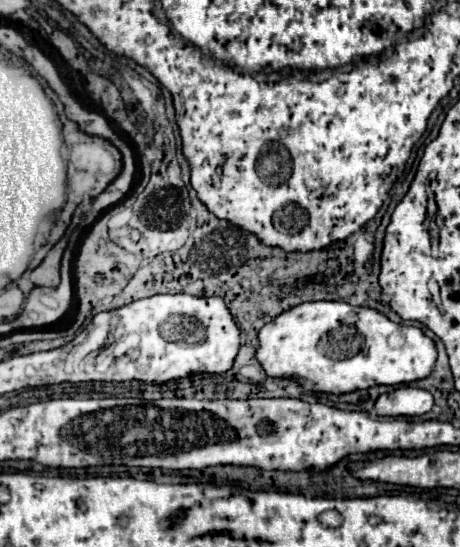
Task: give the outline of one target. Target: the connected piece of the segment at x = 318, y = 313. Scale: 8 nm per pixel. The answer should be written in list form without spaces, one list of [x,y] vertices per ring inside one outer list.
[[[304,302],[304,304],[298,304],[282,314],[278,314],[272,322],[264,324],[264,328],[260,328],[258,332],[258,350],[256,350],[256,360],[262,364],[264,372],[268,376],[274,376],[274,378],[292,378],[292,380],[298,380],[302,384],[304,390],[308,392],[332,392],[332,394],[346,394],[346,392],[354,392],[354,390],[364,390],[364,388],[370,388],[370,386],[376,386],[376,384],[388,384],[388,386],[398,386],[398,384],[408,384],[408,382],[416,382],[416,380],[422,380],[426,378],[432,368],[434,368],[434,362],[436,362],[436,346],[434,342],[424,336],[424,332],[416,326],[402,326],[402,324],[394,324],[392,320],[388,320],[384,314],[372,310],[372,308],[356,308],[356,306],[350,306],[346,302]]]

